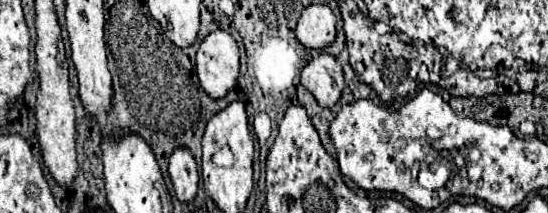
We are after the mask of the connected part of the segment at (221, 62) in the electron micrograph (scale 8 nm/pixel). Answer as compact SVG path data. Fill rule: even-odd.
M225 30L211 32L197 50L197 76L203 90L213 98L225 98L239 78L239 48Z

